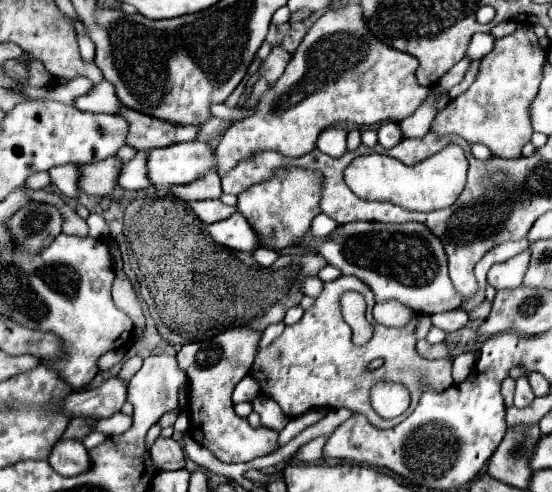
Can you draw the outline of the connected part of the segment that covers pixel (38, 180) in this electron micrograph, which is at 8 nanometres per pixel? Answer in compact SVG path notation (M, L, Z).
M39 172L39 174L31 174L31 178L27 178L25 184L33 190L39 190L39 188L47 188L51 184L51 180L49 180L47 172Z

